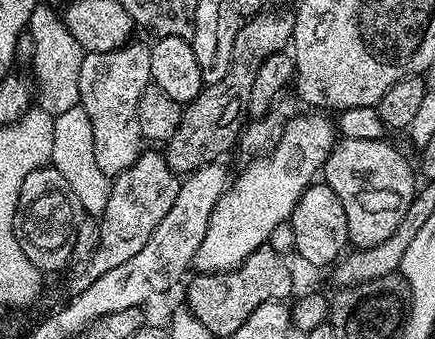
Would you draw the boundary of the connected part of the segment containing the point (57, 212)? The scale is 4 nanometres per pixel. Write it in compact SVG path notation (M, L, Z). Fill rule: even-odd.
M50 165L42 166L26 177L18 203L17 237L25 256L40 272L59 270L72 261L71 204L73 206L67 182Z

